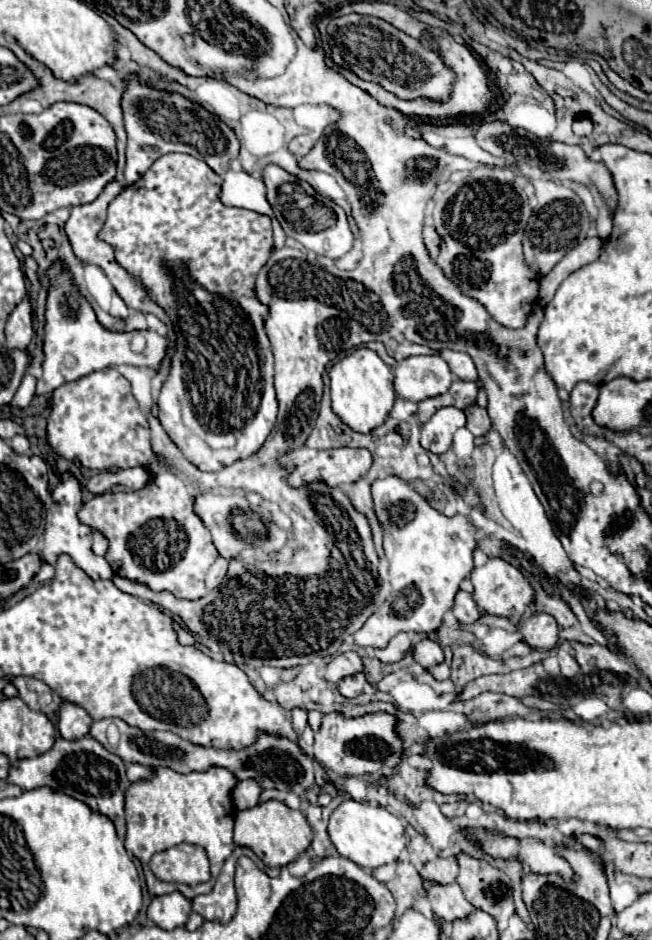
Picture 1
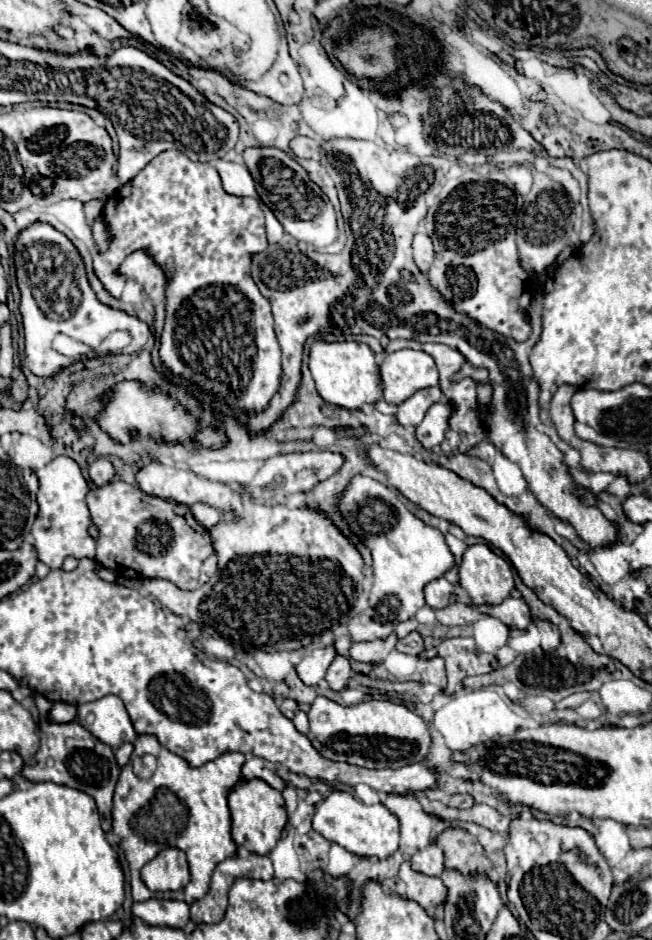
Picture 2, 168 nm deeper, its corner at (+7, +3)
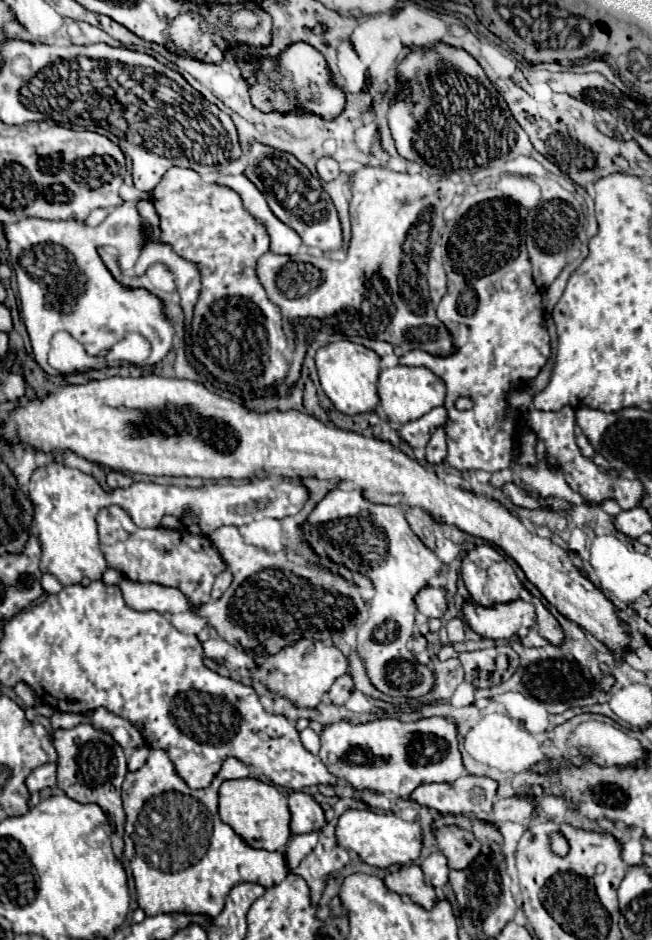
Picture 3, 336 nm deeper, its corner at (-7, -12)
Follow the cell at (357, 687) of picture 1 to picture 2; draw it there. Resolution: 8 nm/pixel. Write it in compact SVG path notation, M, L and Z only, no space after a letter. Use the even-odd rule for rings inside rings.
M338 655L338 657L330 663L324 679L328 681L328 685L330 685L334 691L340 691L340 689L346 687L346 683L348 683L350 677L352 677L352 669L350 669L348 659Z

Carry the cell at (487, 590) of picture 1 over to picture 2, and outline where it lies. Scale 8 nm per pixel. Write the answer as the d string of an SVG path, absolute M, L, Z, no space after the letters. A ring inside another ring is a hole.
M476 543L460 559L460 587L476 607L496 605L514 589L514 573L504 557L496 555L486 543Z

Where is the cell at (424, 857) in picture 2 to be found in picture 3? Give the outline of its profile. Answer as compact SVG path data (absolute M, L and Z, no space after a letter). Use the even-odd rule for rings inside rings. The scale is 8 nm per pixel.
M430 854L428 858L422 860L420 864L422 872L424 872L424 878L430 886L434 888L444 888L448 884L448 874L450 874L450 868L448 868L448 860L446 856L442 854Z

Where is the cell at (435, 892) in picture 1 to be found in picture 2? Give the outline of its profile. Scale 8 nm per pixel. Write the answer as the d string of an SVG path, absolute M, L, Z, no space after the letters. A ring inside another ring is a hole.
M408 861L400 865L398 877L406 883L406 897L416 901L420 907L428 909L430 905L438 905L446 897L444 883L438 877L428 877L410 867Z

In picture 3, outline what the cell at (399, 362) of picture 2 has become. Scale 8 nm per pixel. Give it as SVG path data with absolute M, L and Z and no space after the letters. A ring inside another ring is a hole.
M396 366L396 368L388 368L388 370L380 372L378 396L380 396L380 406L386 412L388 420L392 424L406 424L410 420L424 416L432 408L442 406L444 398L446 398L446 386L428 368Z

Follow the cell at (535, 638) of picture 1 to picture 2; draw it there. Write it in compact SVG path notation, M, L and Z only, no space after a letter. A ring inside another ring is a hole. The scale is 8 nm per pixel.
M506 597L500 605L488 605L482 611L490 617L500 619L508 627L526 629L532 623L532 613L530 613L526 601L516 599L516 597Z

